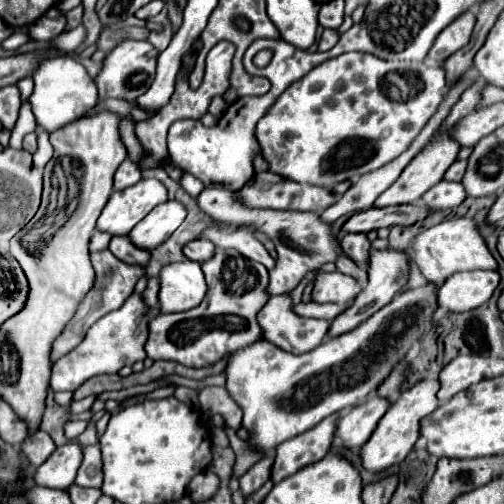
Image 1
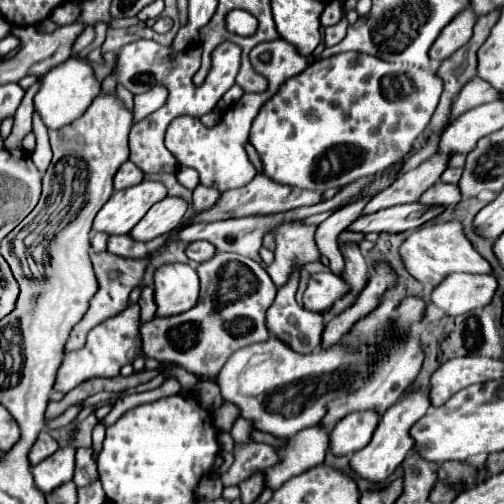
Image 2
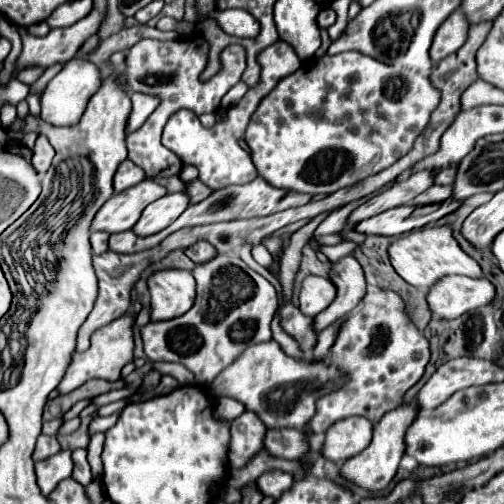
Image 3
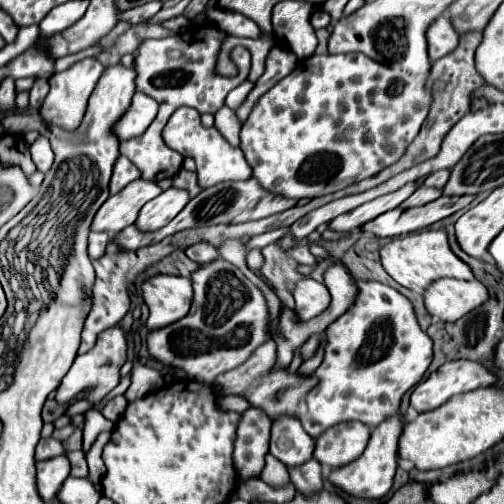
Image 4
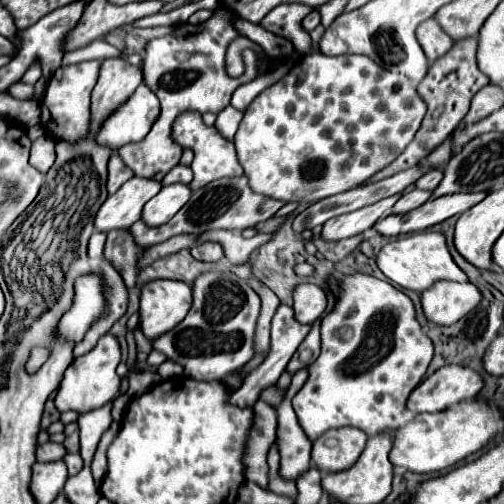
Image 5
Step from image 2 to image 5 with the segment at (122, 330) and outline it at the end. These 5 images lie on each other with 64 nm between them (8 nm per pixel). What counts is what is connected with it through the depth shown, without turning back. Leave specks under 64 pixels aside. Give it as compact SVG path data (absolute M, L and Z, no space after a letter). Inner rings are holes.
M104 334L98 344L94 346L94 350L90 350L88 354L80 356L74 360L74 364L70 364L70 368L64 374L64 380L58 388L58 394L54 398L56 408L60 412L68 412L74 410L80 416L84 412L102 408L106 402L114 400L118 390L120 390L120 376L116 374L116 366L120 364L120 346L116 342L114 336Z

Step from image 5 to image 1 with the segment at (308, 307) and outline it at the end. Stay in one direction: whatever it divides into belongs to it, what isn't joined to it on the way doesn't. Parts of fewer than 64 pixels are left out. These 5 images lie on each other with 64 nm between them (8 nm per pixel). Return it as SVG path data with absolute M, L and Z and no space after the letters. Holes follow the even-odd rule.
M336 270L316 272L314 286L312 286L312 302L346 304L352 302L358 292L360 292L360 284L352 276L344 276Z

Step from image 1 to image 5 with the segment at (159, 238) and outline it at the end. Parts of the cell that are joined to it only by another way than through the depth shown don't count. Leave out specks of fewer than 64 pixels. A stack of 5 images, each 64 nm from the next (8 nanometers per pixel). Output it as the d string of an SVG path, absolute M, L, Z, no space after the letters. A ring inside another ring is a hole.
M176 182L176 184L162 186L162 190L146 204L142 220L148 226L166 224L170 218L174 218L174 214L178 214L178 210L190 200L190 196L192 190L186 184Z

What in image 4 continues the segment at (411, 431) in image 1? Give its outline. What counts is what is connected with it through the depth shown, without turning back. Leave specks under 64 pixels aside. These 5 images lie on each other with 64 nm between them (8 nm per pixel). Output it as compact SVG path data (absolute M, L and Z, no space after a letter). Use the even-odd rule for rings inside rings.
M388 418L384 420L384 424L380 424L380 428L376 428L376 432L372 432L370 442L366 446L366 450L362 452L360 458L356 458L352 464L346 464L342 468L336 468L330 472L328 480L330 484L334 484L336 488L340 488L342 492L354 496L354 498L362 498L362 500L380 500L384 498L390 488L392 488L392 478L398 466L398 436L402 430L402 422L398 418Z

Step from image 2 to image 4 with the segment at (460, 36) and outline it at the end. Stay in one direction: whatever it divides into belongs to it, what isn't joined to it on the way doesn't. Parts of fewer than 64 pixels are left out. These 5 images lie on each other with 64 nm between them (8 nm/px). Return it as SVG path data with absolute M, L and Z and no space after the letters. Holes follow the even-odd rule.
M446 16L436 18L428 26L426 40L428 40L428 56L432 62L450 54L458 46L458 34L454 32L454 28L450 26L450 20Z

